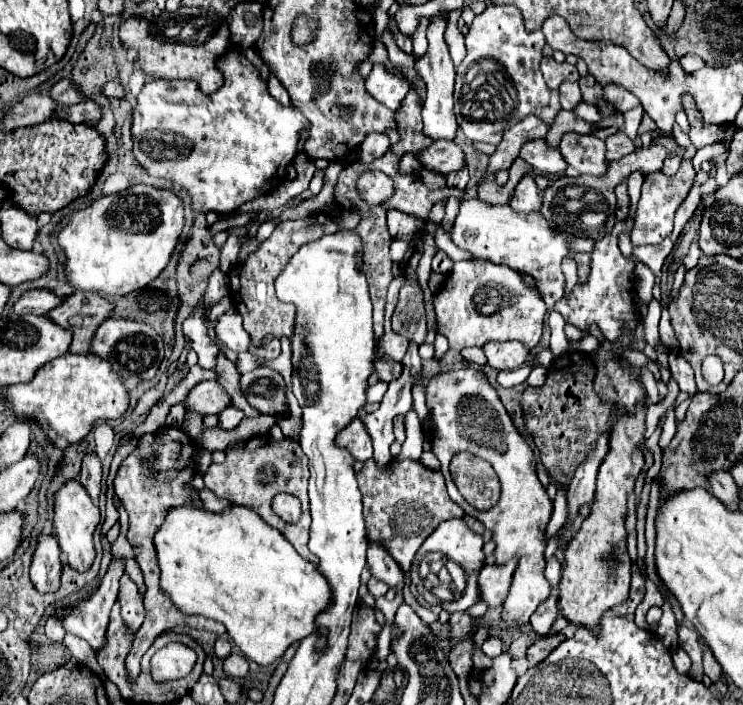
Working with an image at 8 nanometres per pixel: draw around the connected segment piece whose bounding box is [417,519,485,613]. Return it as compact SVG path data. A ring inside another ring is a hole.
M447 519L447 521L443 521L443 523L439 523L437 529L423 541L423 545L421 545L419 551L417 551L417 559L423 557L423 555L429 553L429 551L439 551L439 553L443 553L447 559L451 559L451 561L455 561L457 565L461 565L463 571L465 571L465 577L467 577L467 589L465 589L465 593L463 593L463 597L461 597L459 601L439 601L435 595L429 595L429 591L419 591L419 593L423 595L423 599L425 599L427 603L441 605L441 607L443 607L445 611L449 611L449 613L453 613L453 611L465 611L465 609L469 609L471 605L475 605L475 603L477 603L477 573L479 573L479 569L481 569L481 565L483 565L483 561L485 561L481 535L475 535L475 533L463 523L463 519Z

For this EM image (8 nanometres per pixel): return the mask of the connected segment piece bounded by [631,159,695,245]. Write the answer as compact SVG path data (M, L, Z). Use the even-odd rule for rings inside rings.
M685 159L681 163L679 171L675 175L671 175L671 177L667 177L661 171L645 175L643 189L641 189L641 199L637 203L635 227L631 231L631 243L633 245L659 243L671 233L671 229L673 229L673 215L675 215L677 207L681 205L681 201L685 201L689 189L693 187L693 179L695 179L695 169L693 169L693 161L691 159Z

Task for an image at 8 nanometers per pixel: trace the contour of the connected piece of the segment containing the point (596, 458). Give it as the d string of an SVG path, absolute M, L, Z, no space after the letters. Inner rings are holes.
M609 425L605 435L599 439L595 451L587 455L587 459L579 465L579 469L573 475L571 485L567 487L567 523L579 517L579 509L583 505L591 505L595 499L595 481L597 481L597 471L601 461L605 459L607 453L607 437L609 437Z

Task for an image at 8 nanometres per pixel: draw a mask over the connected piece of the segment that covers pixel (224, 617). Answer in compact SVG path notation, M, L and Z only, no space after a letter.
M195 503L171 507L153 541L161 569L161 591L171 597L179 611L221 621L241 653L259 665L277 661L295 641L311 635L315 617L331 599L329 583L323 581L319 569L305 561L277 529L245 507L231 505L223 513L207 511Z

